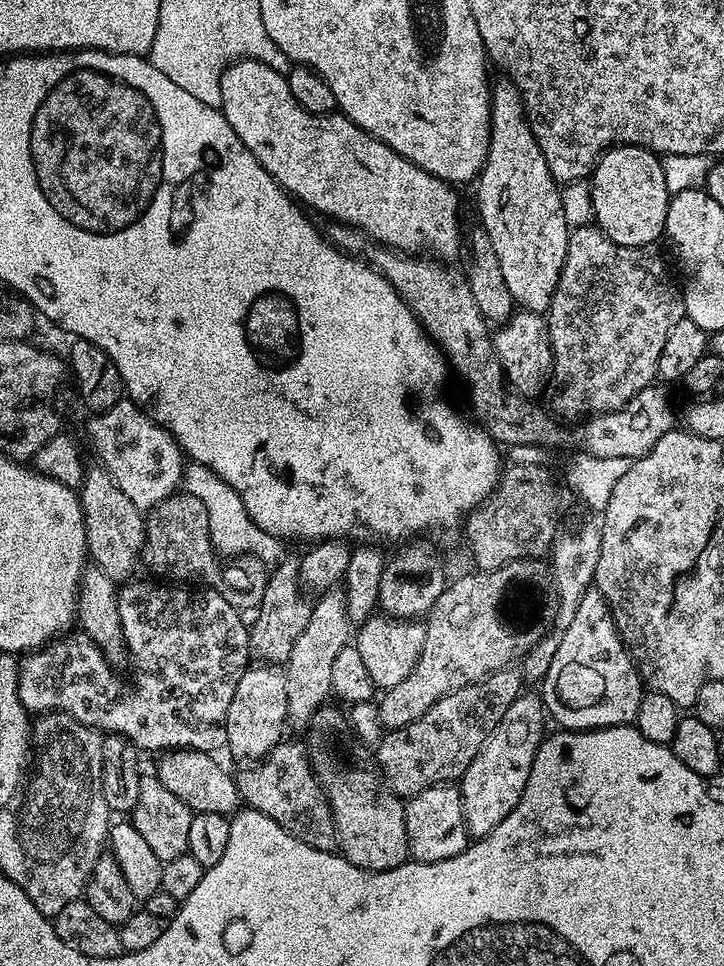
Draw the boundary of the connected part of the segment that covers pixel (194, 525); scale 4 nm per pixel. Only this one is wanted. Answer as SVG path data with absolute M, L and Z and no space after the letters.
M180 490L168 496L160 504L147 509L142 564L145 564L150 571L157 572L160 575L157 577L187 582L192 586L219 589L220 583L224 580L224 568L220 563L222 563L221 557L210 538L206 506L202 506L199 498L194 498L189 492Z

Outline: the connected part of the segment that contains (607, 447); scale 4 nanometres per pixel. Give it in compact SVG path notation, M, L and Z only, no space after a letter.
M649 386L642 389L626 406L617 412L597 412L589 415L581 428L572 432L572 440L581 444L583 451L598 458L626 458L629 462L646 455L662 438L662 434L677 427L676 412L672 409L672 400L664 386Z

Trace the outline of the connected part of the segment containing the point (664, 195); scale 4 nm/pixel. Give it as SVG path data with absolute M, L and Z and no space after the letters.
M617 144L597 160L590 177L594 224L614 242L643 248L652 246L659 236L665 235L670 193L660 161L657 153L633 144Z

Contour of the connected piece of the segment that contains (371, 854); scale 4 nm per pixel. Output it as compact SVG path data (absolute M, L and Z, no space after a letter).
M322 707L314 714L306 729L306 751L316 781L332 807L339 855L371 872L394 870L410 860L405 801L386 783L373 753L356 739L349 717L332 707Z

